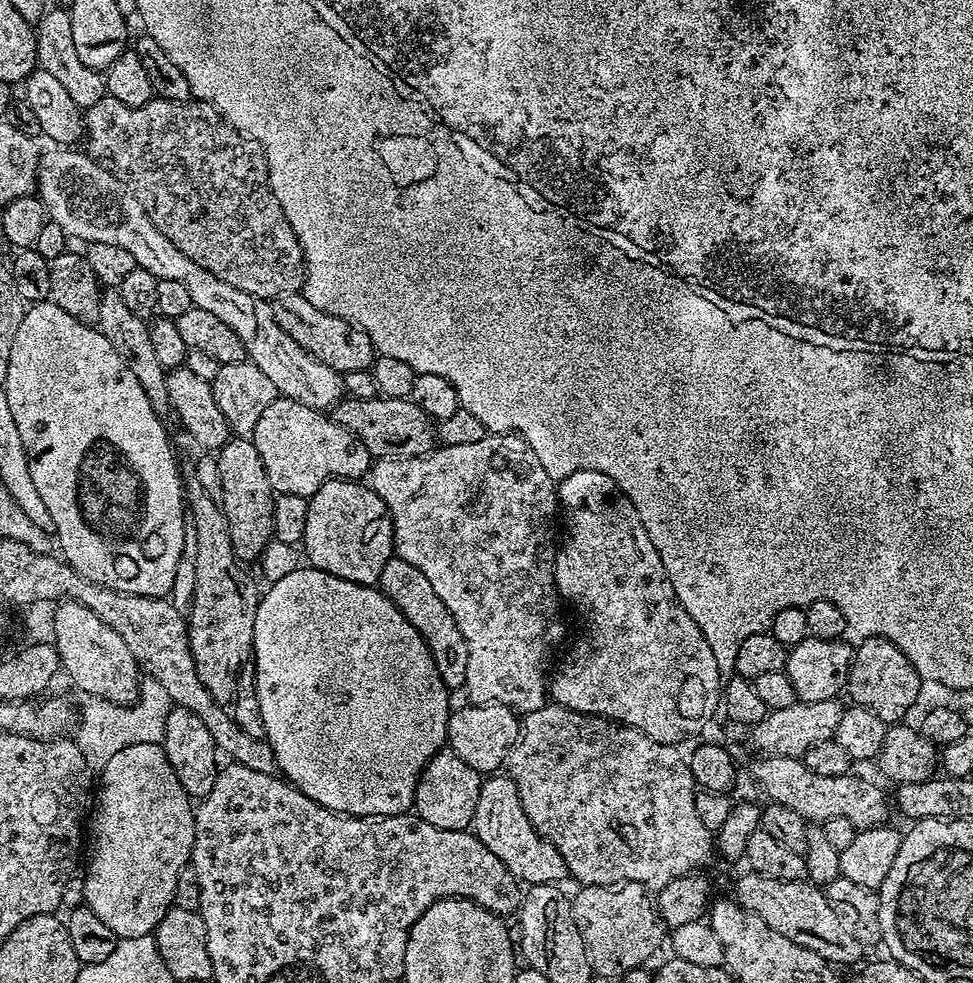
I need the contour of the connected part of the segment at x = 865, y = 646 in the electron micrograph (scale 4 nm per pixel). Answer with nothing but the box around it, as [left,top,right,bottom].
[846,636,922,725]

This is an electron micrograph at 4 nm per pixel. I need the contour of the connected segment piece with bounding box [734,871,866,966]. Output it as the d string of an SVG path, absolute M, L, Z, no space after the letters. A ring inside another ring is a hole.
M749 871L747 875L736 884L736 903L762 918L770 930L778 930L782 938L790 938L790 942L818 954L833 966L852 964L866 952L865 945L860 944L858 938L854 938L839 924L834 910L830 910L830 902L826 902L823 891L817 885L804 880L782 882L759 876L754 871Z

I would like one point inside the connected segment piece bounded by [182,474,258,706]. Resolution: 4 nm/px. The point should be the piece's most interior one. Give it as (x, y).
(220, 622)

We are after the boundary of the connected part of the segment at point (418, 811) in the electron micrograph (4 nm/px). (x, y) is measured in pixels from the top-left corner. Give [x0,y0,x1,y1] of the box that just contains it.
[415,750,481,832]

